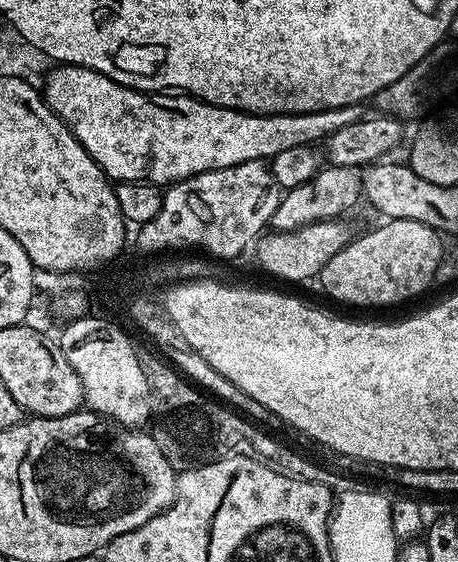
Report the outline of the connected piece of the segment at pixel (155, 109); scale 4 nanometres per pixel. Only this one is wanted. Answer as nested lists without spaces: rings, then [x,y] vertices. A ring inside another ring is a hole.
[[[57,64],[49,69],[44,77],[43,95],[45,103],[49,109],[70,130],[75,134],[75,138],[87,150],[87,154],[91,154],[91,158],[96,164],[103,169],[110,181],[120,182],[122,180],[145,180],[148,184],[158,186],[168,186],[170,184],[178,184],[180,180],[191,178],[195,174],[203,174],[211,170],[223,170],[227,166],[239,166],[243,162],[251,162],[252,160],[264,160],[266,162],[272,160],[275,154],[280,154],[283,150],[291,150],[294,146],[310,146],[320,145],[328,136],[335,134],[335,130],[343,130],[343,126],[351,126],[351,122],[359,122],[366,119],[367,111],[364,103],[352,104],[351,106],[339,106],[335,110],[319,110],[318,112],[308,112],[307,114],[275,114],[274,116],[256,116],[250,112],[236,112],[233,108],[216,108],[214,104],[207,104],[203,100],[196,99],[188,94],[161,94],[154,98],[152,95],[136,92],[133,88],[123,86],[119,82],[115,82],[111,78],[107,78],[103,74],[99,74],[90,68],[80,68],[74,64]]]

